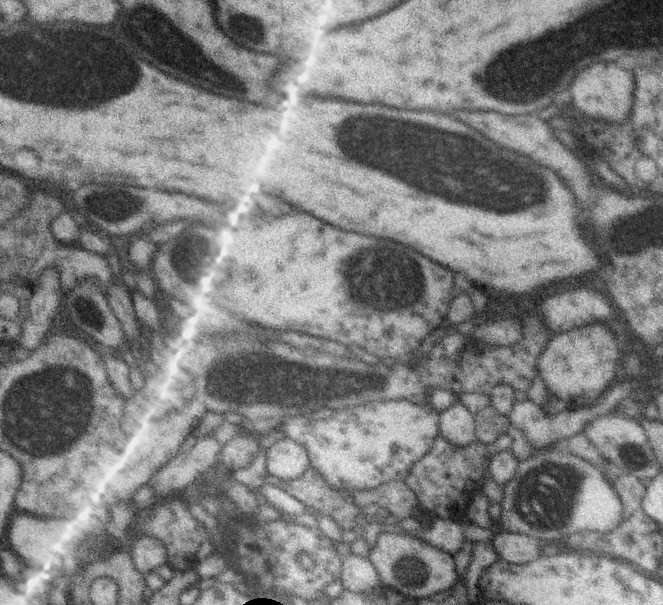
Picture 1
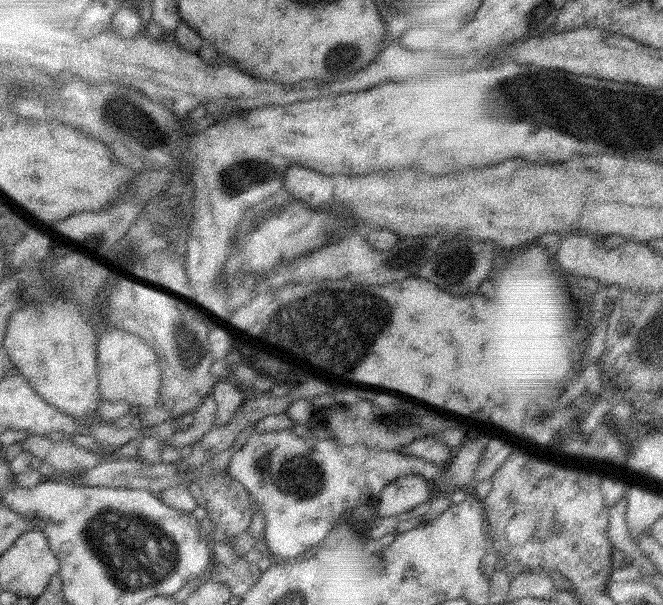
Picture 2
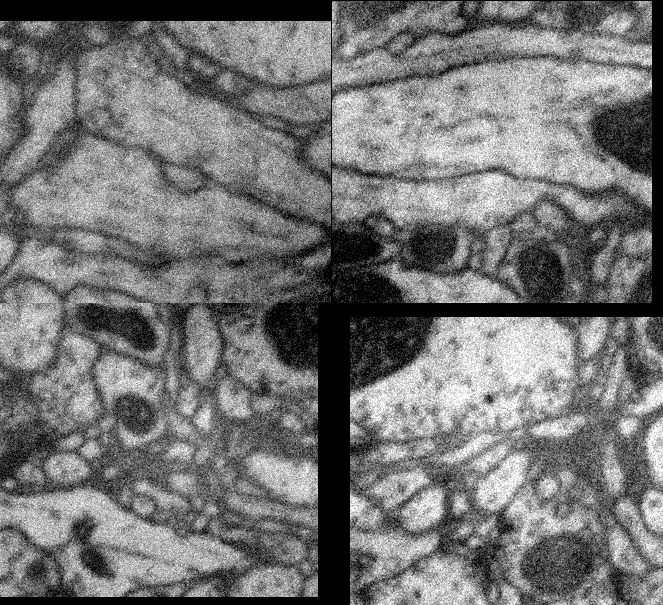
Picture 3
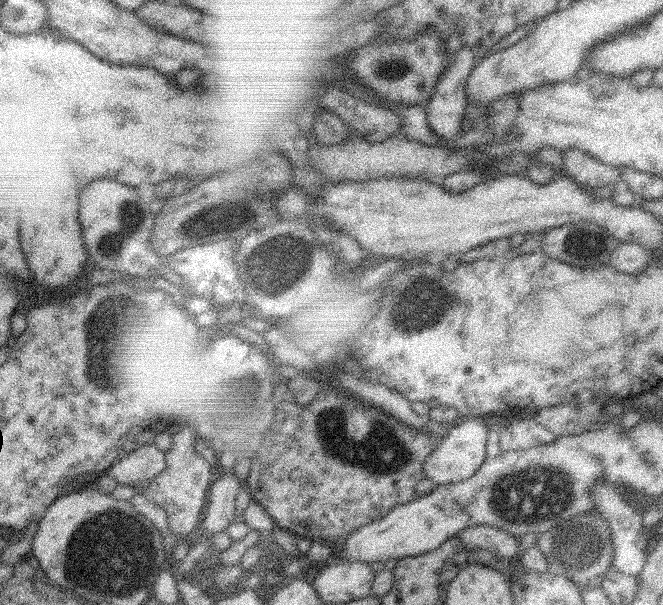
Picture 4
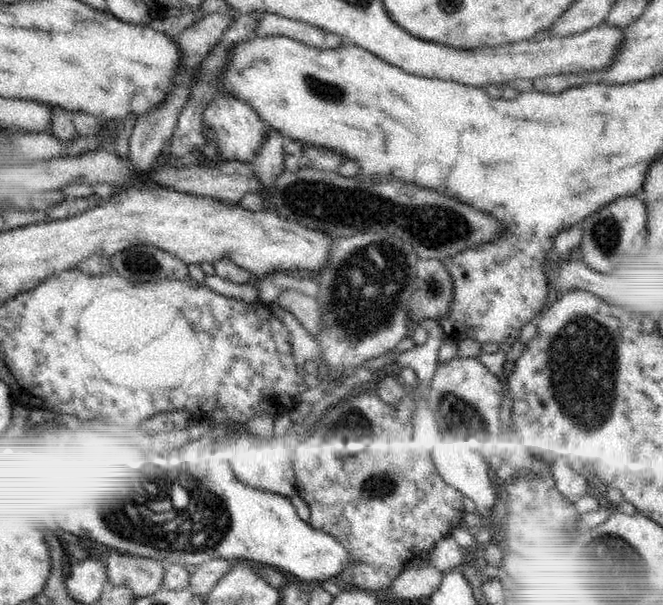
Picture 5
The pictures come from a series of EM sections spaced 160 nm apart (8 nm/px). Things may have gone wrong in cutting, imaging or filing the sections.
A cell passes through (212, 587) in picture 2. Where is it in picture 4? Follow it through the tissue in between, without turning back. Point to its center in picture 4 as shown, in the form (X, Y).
(296, 599)

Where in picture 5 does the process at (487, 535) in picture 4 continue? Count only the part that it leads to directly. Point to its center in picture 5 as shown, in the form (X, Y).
(207, 576)

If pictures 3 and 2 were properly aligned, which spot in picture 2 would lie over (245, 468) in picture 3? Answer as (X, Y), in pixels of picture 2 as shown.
(267, 459)

